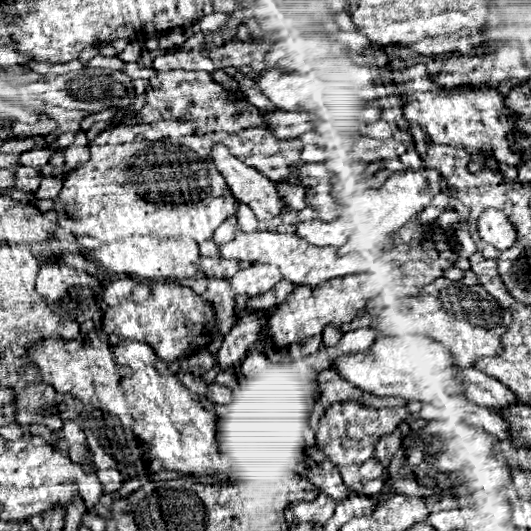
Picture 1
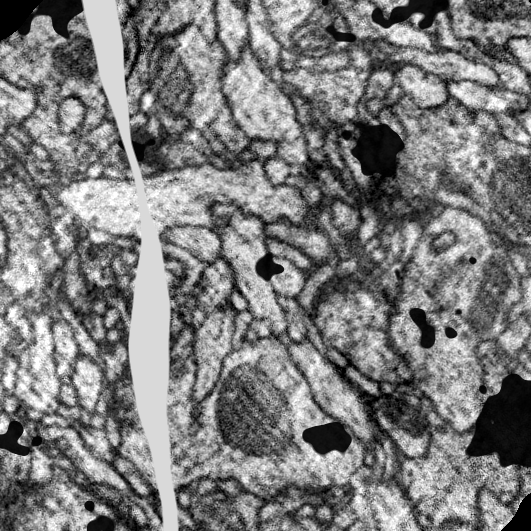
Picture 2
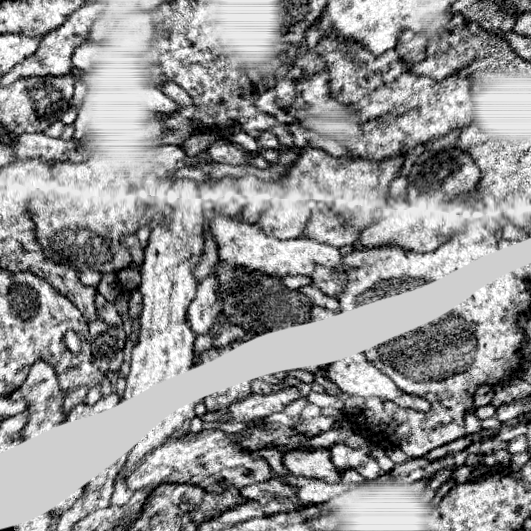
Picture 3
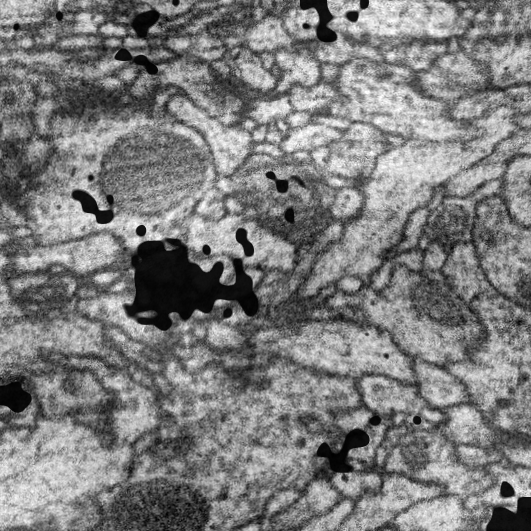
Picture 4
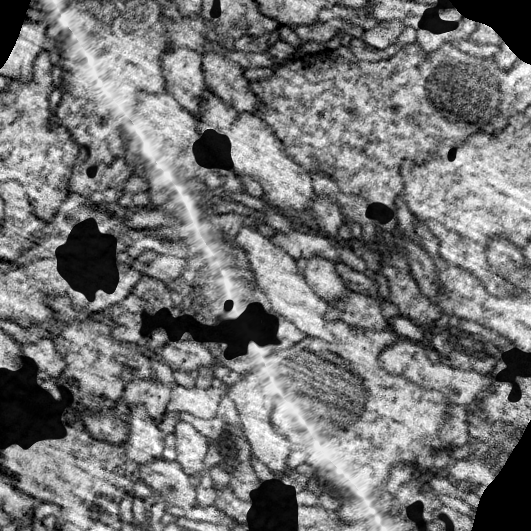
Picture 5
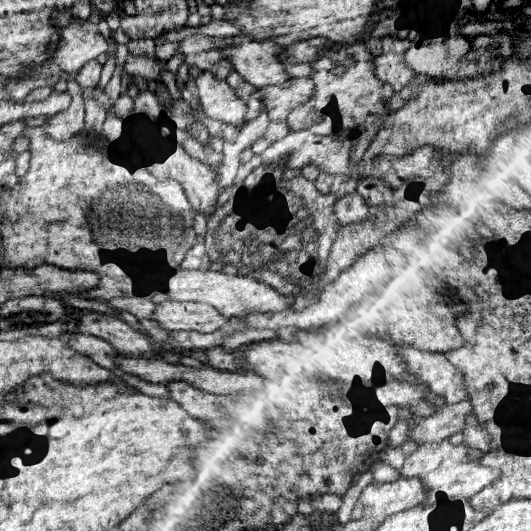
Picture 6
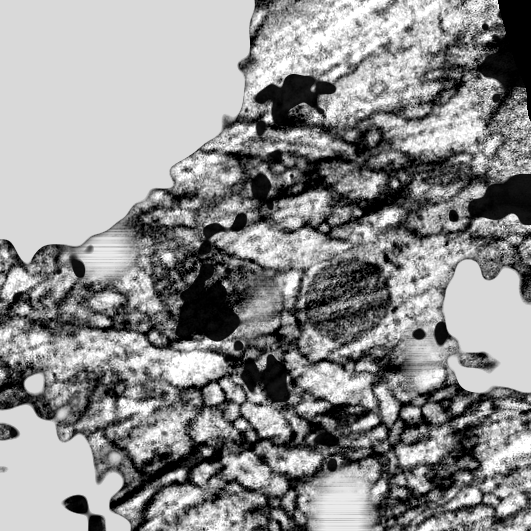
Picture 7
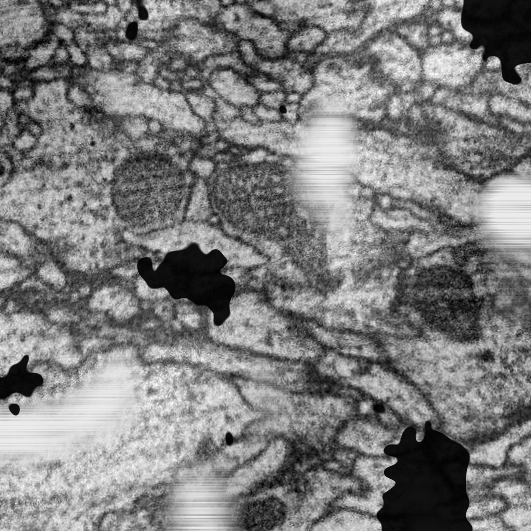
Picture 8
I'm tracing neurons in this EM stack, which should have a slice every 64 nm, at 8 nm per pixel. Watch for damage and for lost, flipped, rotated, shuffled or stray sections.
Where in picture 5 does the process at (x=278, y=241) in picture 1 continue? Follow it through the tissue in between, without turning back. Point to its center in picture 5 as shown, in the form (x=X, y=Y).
(x=277, y=275)

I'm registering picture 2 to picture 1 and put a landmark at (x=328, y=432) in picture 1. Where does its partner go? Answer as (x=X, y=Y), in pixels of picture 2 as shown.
(x=349, y=113)

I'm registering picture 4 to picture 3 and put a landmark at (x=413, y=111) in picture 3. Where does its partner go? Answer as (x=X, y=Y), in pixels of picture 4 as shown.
(x=55, y=354)

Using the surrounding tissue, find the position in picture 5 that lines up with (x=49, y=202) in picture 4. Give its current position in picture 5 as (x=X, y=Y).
(x=408, y=425)

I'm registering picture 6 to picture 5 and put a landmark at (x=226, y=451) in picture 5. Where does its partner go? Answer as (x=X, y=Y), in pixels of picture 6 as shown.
(x=194, y=124)

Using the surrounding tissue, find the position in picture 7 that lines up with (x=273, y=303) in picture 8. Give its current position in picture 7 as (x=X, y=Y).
(x=187, y=198)

